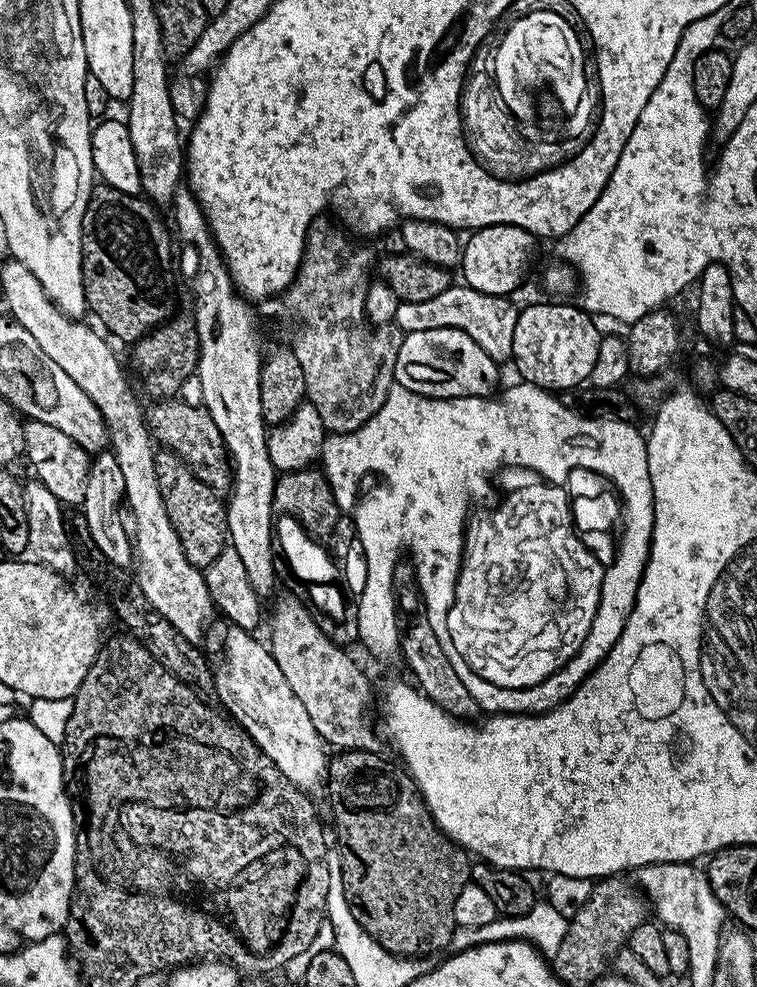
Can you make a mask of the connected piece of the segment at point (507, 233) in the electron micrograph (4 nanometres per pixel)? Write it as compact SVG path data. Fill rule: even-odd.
M495 224L494 226L475 229L465 239L463 258L460 271L464 276L463 283L479 293L491 296L507 297L519 286L526 262L536 243L535 237L524 228L509 224Z

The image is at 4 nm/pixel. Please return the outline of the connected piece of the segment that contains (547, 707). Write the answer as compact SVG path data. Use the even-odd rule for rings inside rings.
M597 614L594 622L590 626L590 634L586 638L586 642L582 644L576 652L574 658L570 658L570 662L561 667L550 678L546 678L540 684L535 684L533 688L498 688L494 682L486 682L485 680L469 681L471 694L481 709L488 714L507 714L509 716L537 716L543 712L549 712L558 707L562 702L566 702L566 698L572 696L572 692L593 672L596 665L604 659L610 647L608 632L602 627L604 624L604 616Z

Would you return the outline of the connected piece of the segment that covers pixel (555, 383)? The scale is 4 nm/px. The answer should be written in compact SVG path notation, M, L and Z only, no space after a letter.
M552 303L556 304L532 304L519 309L512 360L529 384L549 390L576 390L592 375L602 332L596 329L597 321L575 303Z

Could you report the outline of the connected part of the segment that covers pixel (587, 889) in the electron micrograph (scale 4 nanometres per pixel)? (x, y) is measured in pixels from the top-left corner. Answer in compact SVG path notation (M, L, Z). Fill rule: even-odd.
M565 876L555 882L557 884L552 888L553 905L538 902L529 912L523 912L520 916L501 915L494 922L489 922L487 926L457 928L452 933L451 947L456 950L463 950L476 948L479 944L493 944L503 940L524 940L531 944L541 956L550 958L557 953L558 946L561 945L562 938L566 935L569 918L587 902L593 888L592 880L576 880L572 876Z

